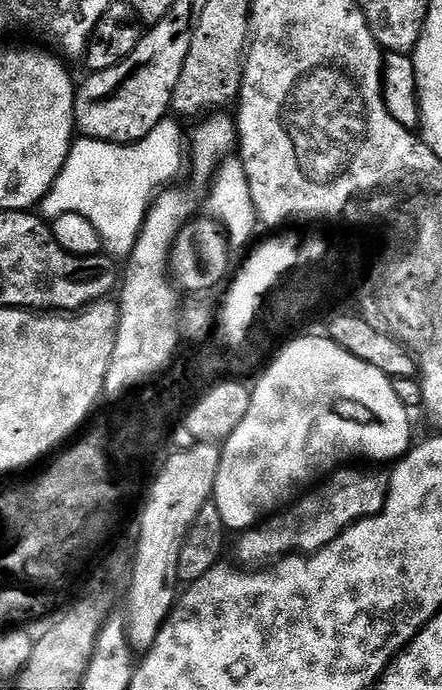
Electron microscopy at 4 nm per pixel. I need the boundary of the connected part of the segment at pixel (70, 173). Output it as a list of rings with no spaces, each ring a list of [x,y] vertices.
[[[166,118],[146,134],[137,144],[111,144],[101,140],[80,138],[68,151],[68,160],[64,169],[58,174],[54,186],[44,196],[42,201],[43,215],[55,218],[66,214],[82,214],[98,230],[103,247],[108,248],[107,255],[131,257],[134,246],[138,242],[138,234],[142,230],[148,210],[152,207],[154,197],[180,172],[180,167],[186,164],[186,136],[180,133],[180,128],[175,124],[175,119]]]

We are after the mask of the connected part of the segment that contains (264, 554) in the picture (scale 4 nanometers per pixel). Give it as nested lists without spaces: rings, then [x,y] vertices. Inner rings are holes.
[[[344,466],[333,471],[319,487],[312,490],[317,492],[309,491],[305,500],[297,499],[287,510],[245,531],[239,537],[239,563],[244,566],[264,566],[293,554],[317,552],[334,542],[334,538],[338,538],[350,525],[368,516],[378,515],[388,497],[389,477],[385,473],[383,476],[380,472],[367,472],[364,468],[352,467],[356,466]]]

